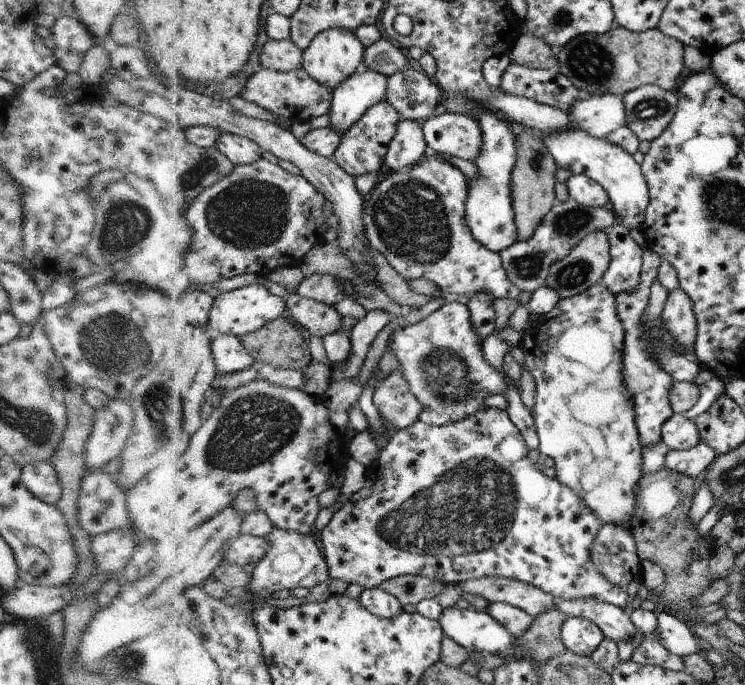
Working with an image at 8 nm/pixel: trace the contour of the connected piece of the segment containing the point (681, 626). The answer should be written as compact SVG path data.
M671 612L657 614L659 642L671 653L684 657L697 653L698 638L688 623Z

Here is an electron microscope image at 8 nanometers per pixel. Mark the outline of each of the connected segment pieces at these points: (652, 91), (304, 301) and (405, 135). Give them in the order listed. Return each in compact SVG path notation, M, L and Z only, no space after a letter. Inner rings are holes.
M643 85L623 98L628 127L639 141L654 141L676 115L677 94L657 85Z
M295 292L287 298L288 314L297 324L306 326L308 333L325 338L343 328L342 314L331 306Z
M411 119L404 120L398 126L397 137L389 149L386 167L389 172L410 169L419 164L428 152L423 134L423 126Z

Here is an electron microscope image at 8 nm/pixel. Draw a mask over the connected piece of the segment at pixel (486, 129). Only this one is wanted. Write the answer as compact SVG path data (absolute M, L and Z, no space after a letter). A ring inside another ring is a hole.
M482 110L478 122L481 126L481 132L484 136L481 153L473 160L477 167L477 175L474 179L468 179L468 200L465 202L465 218L468 220L468 226L477 242L485 245L490 251L498 252L508 248L517 242L516 212L513 210L513 186L512 173L517 164L517 144L514 134L511 132L508 122L500 120L497 114L491 111Z

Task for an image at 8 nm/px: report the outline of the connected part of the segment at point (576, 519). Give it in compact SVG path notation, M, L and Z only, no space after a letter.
M483 408L472 417L450 425L436 427L419 421L408 429L400 429L381 452L379 462L368 467L367 482L364 488L352 495L334 514L334 519L328 522L329 526L322 533L323 553L329 563L333 580L347 581L350 584L359 583L366 586L366 589L374 589L401 575L421 575L444 585L461 585L470 579L503 577L537 587L552 595L554 599L570 601L594 598L622 609L628 607L627 590L610 583L605 578L605 574L597 569L591 557L595 539L601 530L601 520L572 487L565 486L556 478L544 476L540 470L536 470L532 466L532 462L528 460L526 442L518 428L510 421L506 411Z

